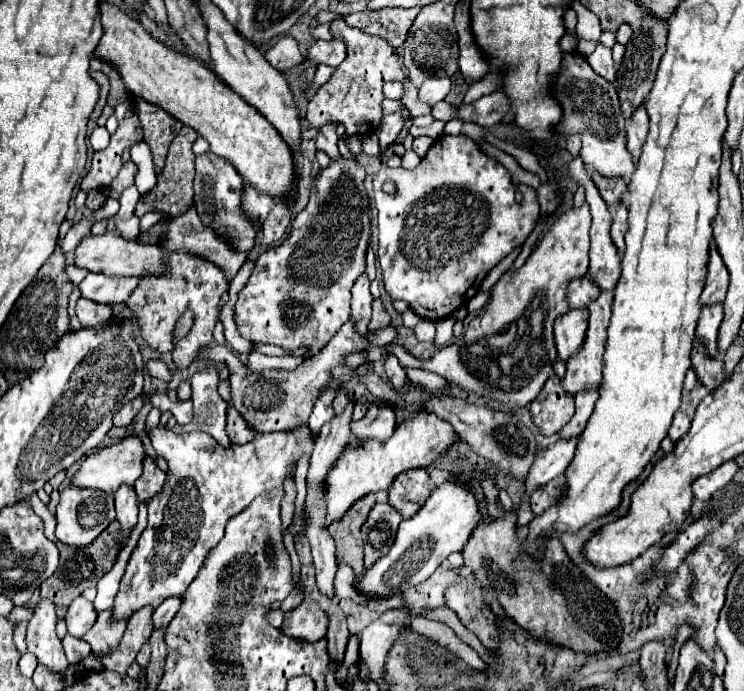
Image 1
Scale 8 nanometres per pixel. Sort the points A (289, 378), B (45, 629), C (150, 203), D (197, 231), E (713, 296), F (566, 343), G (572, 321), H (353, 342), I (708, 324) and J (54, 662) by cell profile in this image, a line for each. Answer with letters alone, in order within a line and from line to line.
A H
B J
C
D
E
F G
I

